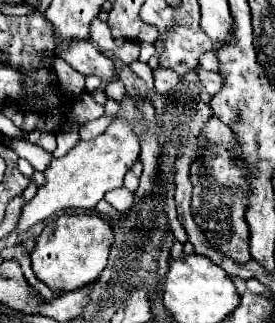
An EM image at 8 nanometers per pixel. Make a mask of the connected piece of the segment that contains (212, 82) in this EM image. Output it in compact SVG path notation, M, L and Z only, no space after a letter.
M199 68L199 78L211 96L215 96L215 92L219 92L219 88L223 88L223 76L219 76L217 72L207 72L207 70Z

